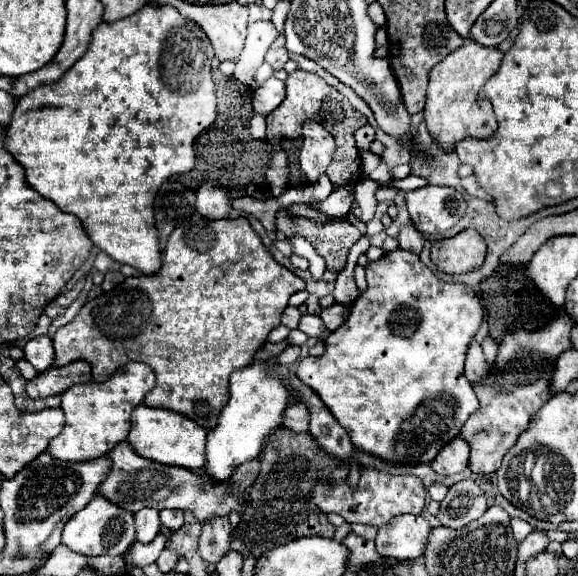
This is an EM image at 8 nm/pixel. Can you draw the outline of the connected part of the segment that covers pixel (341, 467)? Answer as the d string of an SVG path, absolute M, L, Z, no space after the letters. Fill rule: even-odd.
M279 427L269 435L259 461L261 473L247 493L249 507L241 515L241 525L233 529L231 549L239 551L243 557L253 555L257 559L265 551L271 551L271 547L299 537L333 537L335 529L329 525L327 517L309 501L309 495L313 483L319 477L327 477L329 481L345 479L349 475L349 463L329 455L311 433L295 433L287 427Z

